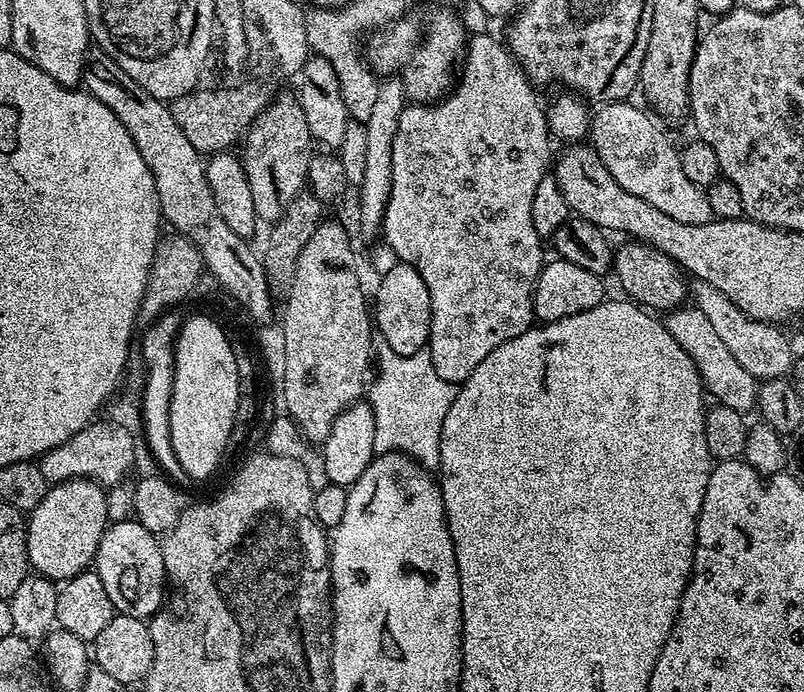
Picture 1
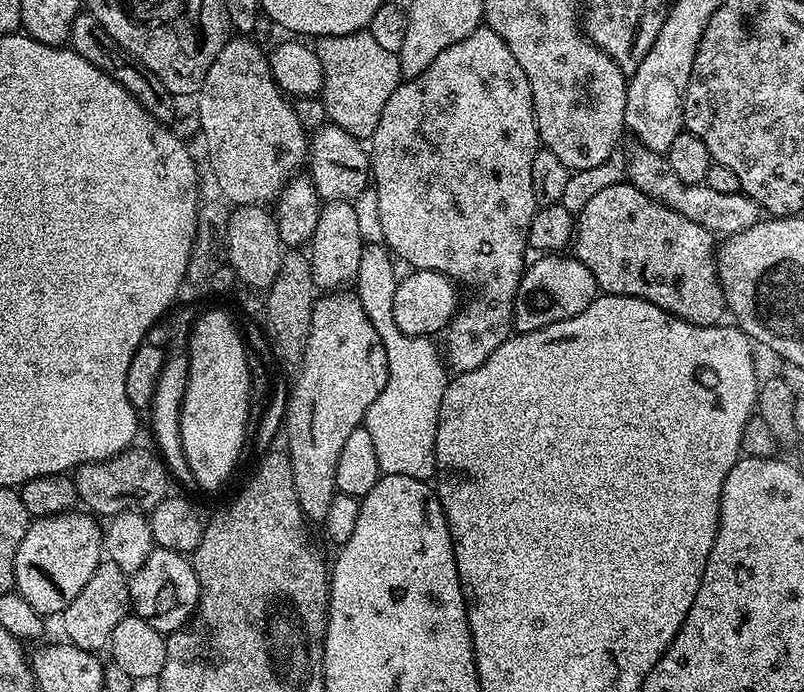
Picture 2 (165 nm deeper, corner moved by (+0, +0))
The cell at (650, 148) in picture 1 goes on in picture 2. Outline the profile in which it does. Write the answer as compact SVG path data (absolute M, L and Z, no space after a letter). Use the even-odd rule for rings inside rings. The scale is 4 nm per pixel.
M643 146L636 149L628 156L627 179L638 190L642 190L654 200L661 200L670 210L678 210L690 222L698 222L698 226L706 226L717 237L727 238L738 234L742 230L750 230L762 218L762 209L756 201L738 191L734 194L718 194L718 190L710 190L705 184L684 184L670 170L667 159L659 152L652 152Z

